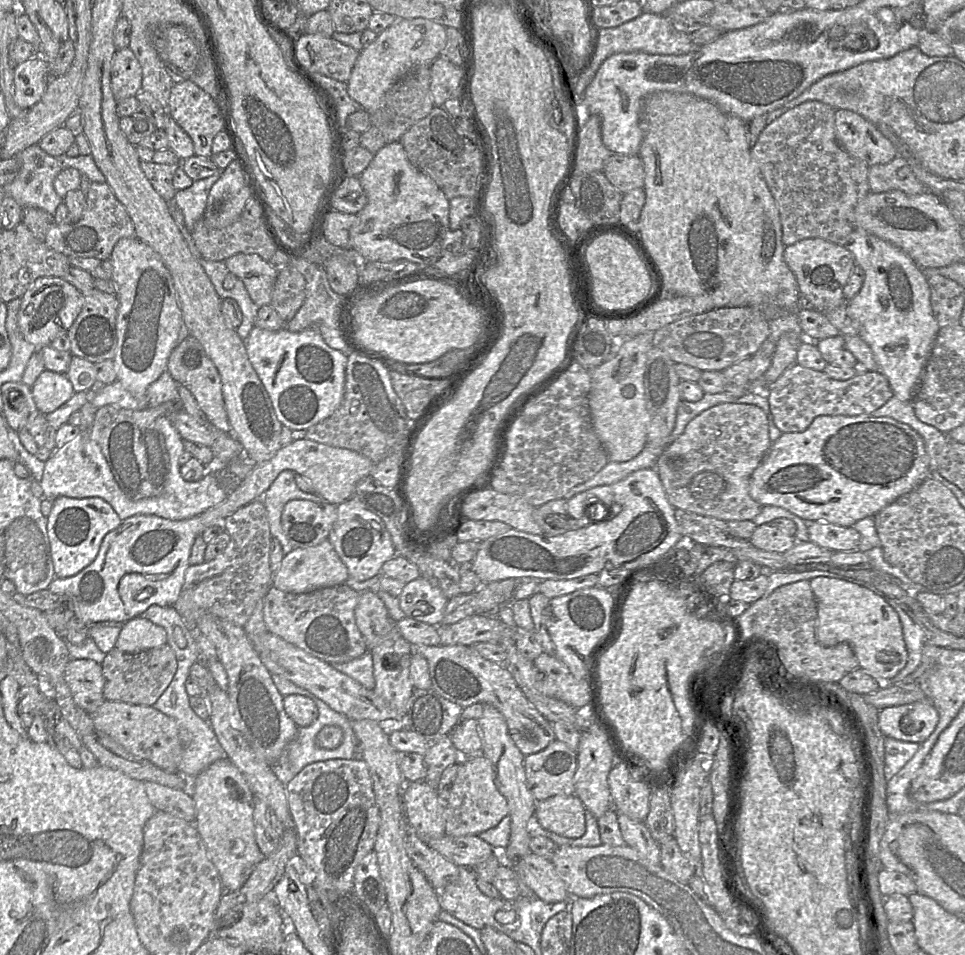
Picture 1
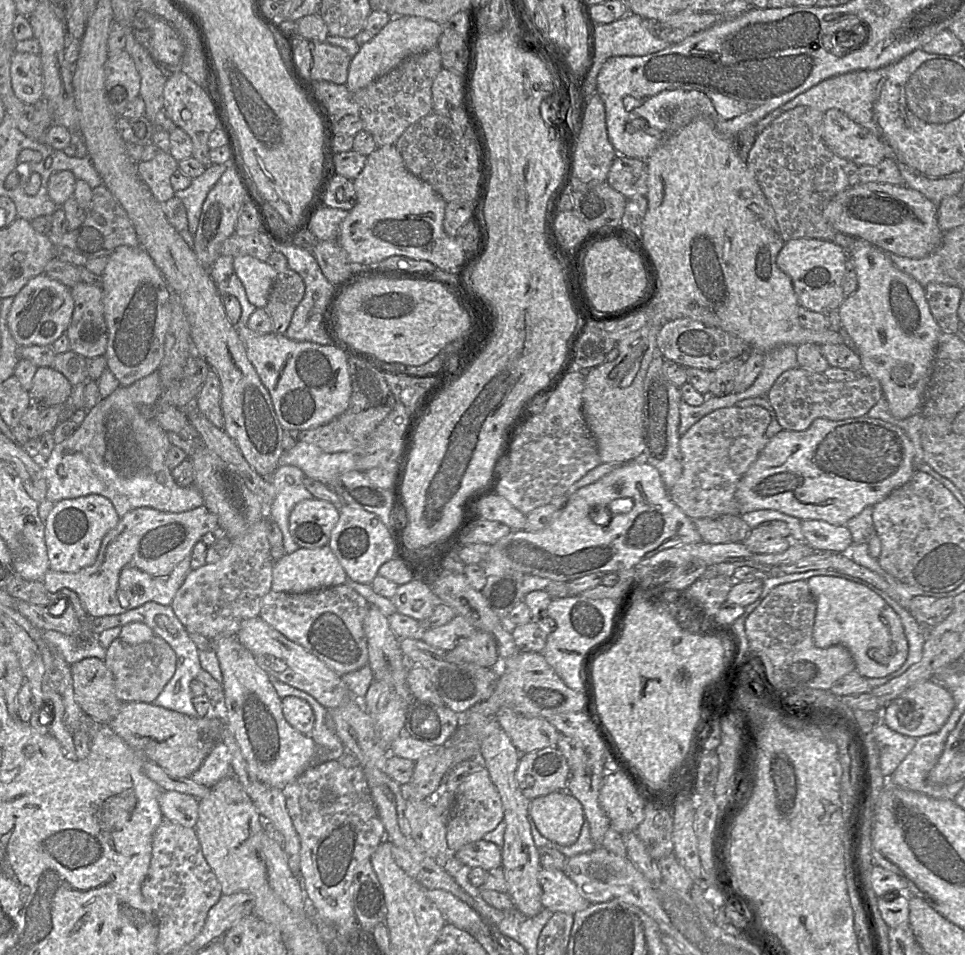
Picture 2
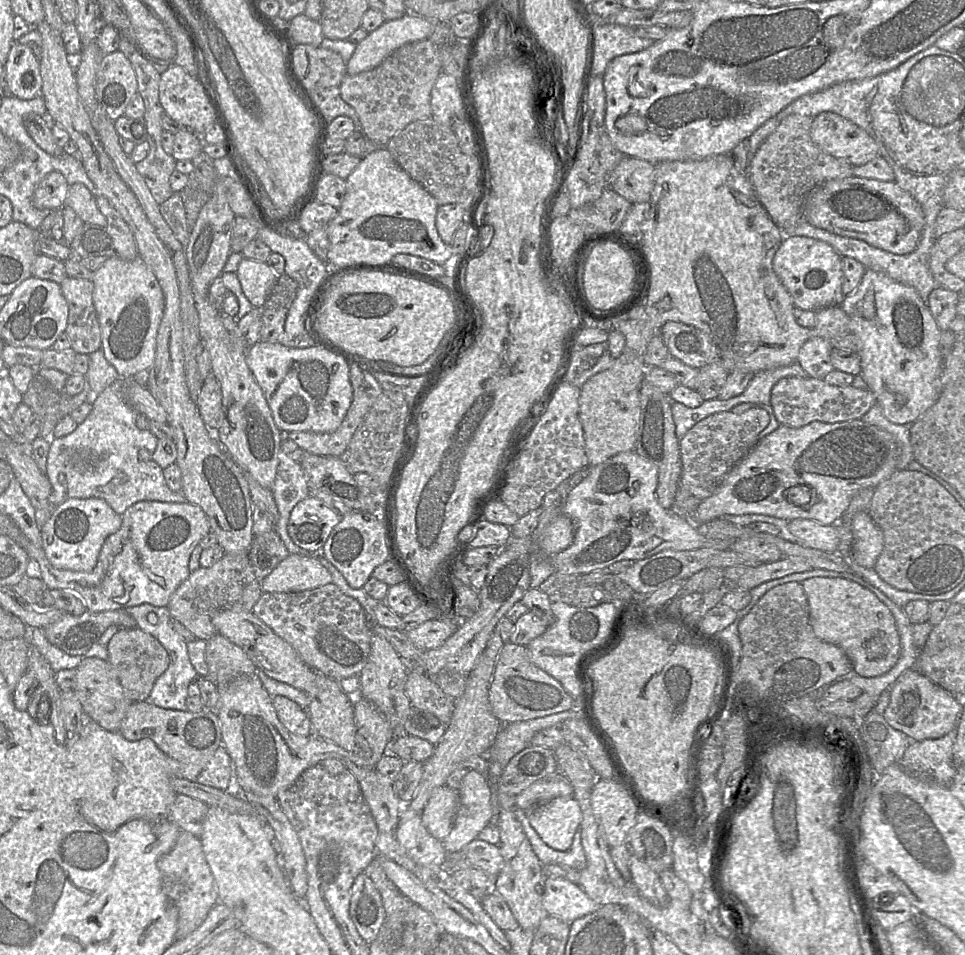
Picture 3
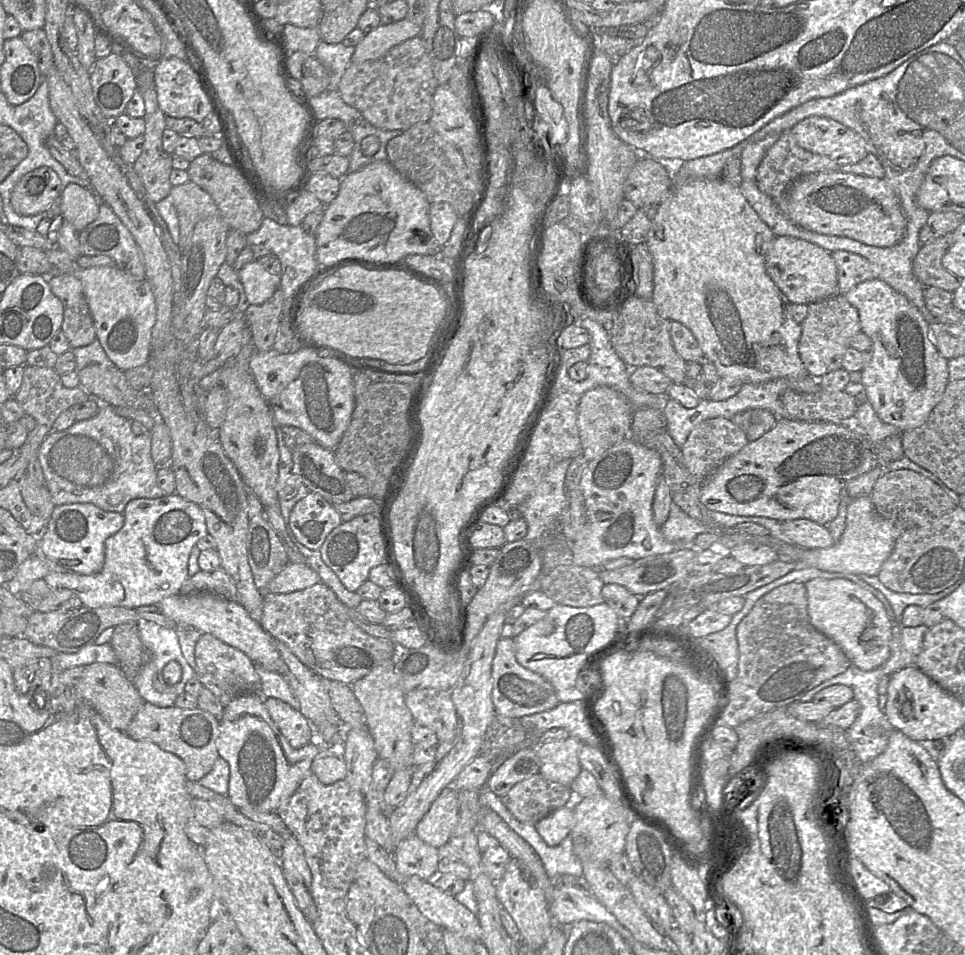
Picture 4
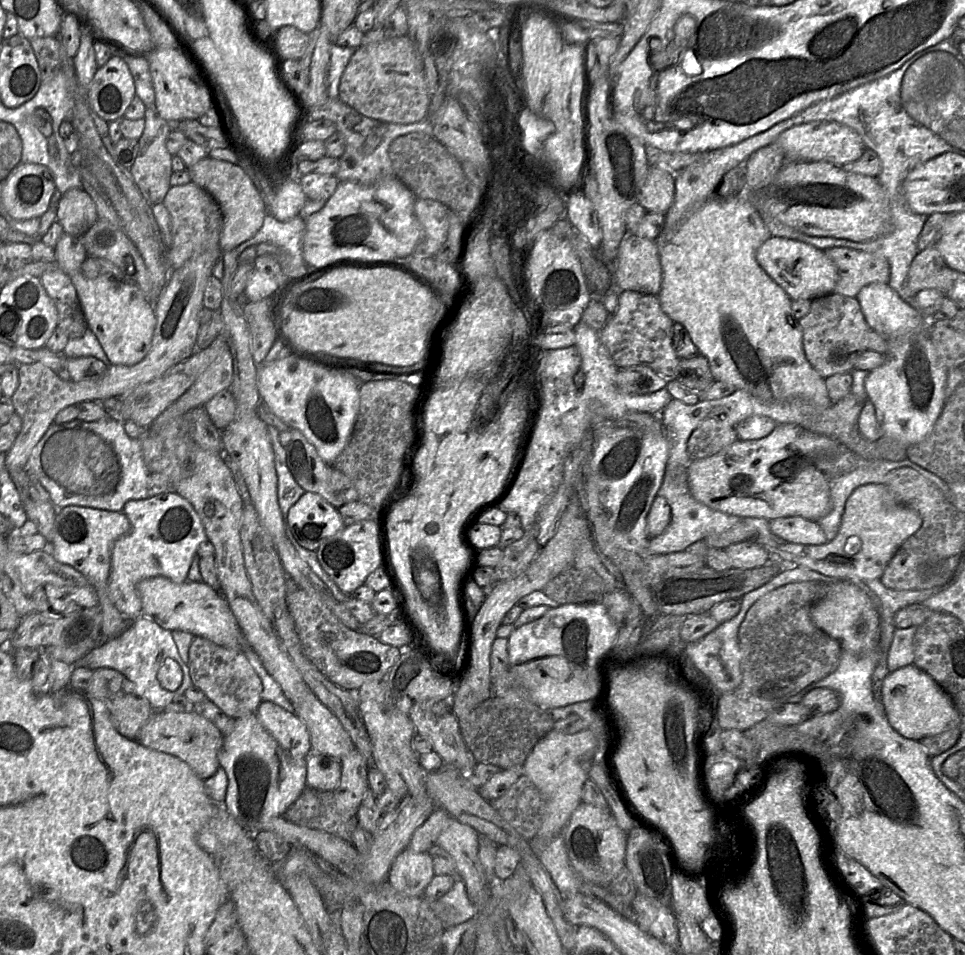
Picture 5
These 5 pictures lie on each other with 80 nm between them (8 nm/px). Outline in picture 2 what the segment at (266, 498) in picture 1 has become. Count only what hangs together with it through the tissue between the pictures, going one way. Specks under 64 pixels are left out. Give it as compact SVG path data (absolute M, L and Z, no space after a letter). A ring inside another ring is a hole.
M292 465L278 466L271 475L275 496L269 508L269 518L280 529L286 554L300 548L289 532L290 512L298 502L314 498L303 484L305 477L301 469Z

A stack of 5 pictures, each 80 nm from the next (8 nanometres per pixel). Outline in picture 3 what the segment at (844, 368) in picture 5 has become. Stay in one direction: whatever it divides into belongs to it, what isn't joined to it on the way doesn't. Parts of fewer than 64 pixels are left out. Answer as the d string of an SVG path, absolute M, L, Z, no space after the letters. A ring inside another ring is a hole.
M840 305L825 307L816 311L816 324L810 331L811 337L800 348L796 361L810 377L824 378L834 370L830 358L832 339L850 333L850 319Z

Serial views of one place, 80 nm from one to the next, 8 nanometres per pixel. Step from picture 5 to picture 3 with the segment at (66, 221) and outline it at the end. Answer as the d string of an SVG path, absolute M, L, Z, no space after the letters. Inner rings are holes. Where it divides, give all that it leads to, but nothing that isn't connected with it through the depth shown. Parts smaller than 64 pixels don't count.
M82 183L69 185L65 205L71 207L83 222L106 224L105 216L97 207L95 195Z

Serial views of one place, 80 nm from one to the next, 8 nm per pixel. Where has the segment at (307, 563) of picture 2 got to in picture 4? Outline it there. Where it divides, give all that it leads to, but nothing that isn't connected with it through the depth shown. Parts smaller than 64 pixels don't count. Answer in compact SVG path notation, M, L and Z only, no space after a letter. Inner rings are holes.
M289 562L268 584L269 593L290 593L304 590L321 582L316 571L307 564Z

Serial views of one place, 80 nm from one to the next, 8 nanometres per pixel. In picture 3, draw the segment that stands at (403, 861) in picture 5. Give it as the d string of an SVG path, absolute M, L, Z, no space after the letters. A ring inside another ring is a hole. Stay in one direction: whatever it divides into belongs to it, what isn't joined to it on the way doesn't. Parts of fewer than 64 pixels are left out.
M402 811L394 835L417 863L445 867L448 852L443 842L433 837L424 827L421 813Z

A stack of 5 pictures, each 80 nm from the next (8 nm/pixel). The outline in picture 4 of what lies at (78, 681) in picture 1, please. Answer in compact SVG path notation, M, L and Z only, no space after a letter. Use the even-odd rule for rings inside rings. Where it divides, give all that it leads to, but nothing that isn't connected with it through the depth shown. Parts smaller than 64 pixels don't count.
M93 663L84 666L83 677L74 688L77 696L90 704L115 730L125 732L129 723L143 704L133 682L123 673L118 665Z

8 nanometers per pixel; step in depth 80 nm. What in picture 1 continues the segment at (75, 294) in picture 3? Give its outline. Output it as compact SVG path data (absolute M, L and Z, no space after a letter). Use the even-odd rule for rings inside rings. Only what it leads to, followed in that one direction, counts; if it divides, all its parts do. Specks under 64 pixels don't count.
M93 288L85 294L82 308L71 327L66 332L70 341L70 353L90 363L112 360L116 348L116 318L118 300L116 295Z

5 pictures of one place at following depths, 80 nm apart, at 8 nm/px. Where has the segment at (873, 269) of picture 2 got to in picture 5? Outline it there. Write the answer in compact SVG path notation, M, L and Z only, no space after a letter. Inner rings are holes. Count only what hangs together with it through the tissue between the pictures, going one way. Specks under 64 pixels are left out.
M888 284L866 285L855 298L870 330L883 336L888 344L885 362L866 376L867 400L874 405L883 435L904 447L916 444L929 434L941 413L948 368L937 355L929 337L928 323Z

